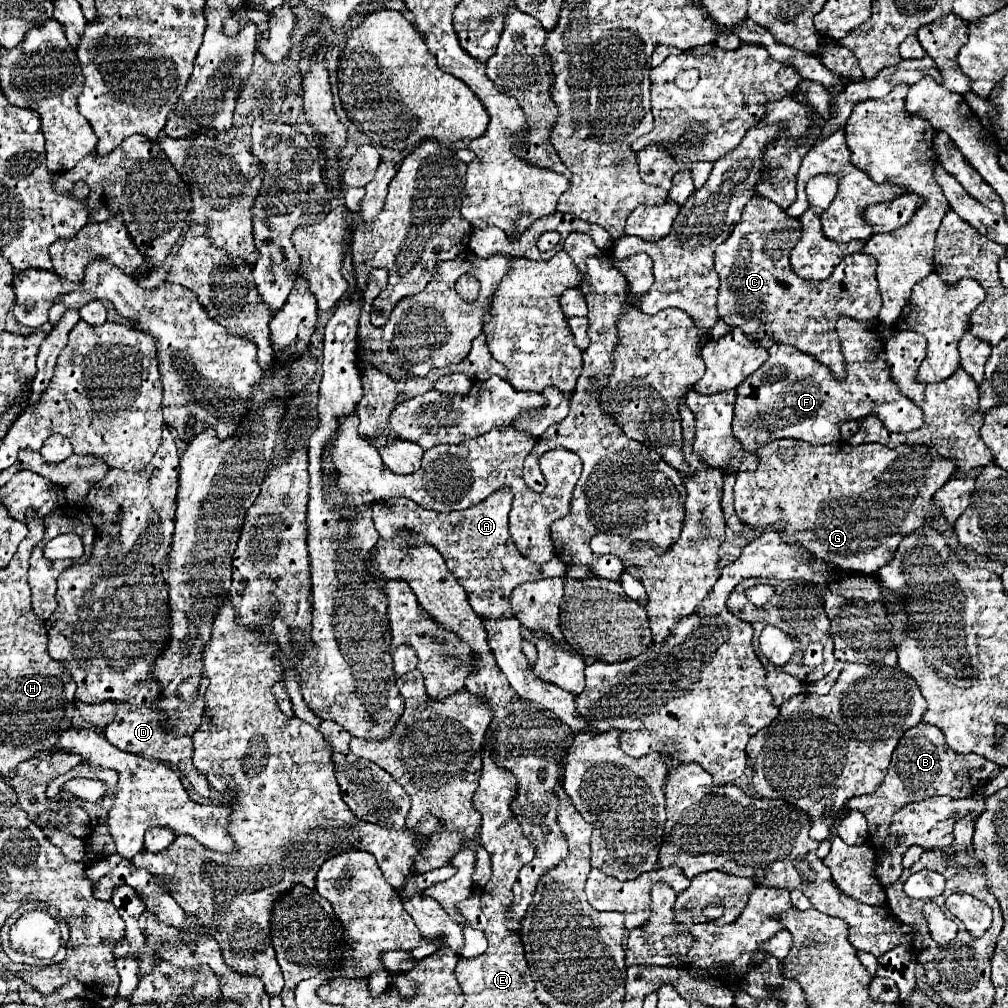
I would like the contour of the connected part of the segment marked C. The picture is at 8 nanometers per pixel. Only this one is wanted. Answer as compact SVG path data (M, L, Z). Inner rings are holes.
M752 196L742 212L742 220L734 226L732 234L716 248L714 264L720 276L720 290L718 290L718 316L728 326L738 326L742 332L752 340L762 340L764 336L772 336L778 342L792 344L802 352L812 354L816 360L826 364L836 378L844 378L844 358L840 352L840 340L836 334L836 320L840 316L852 316L860 322L872 320L878 316L882 300L876 282L876 260L862 252L850 254L836 266L828 280L802 280L790 270L790 250L796 246L798 236L802 232L802 224L798 218L792 218L766 198Z

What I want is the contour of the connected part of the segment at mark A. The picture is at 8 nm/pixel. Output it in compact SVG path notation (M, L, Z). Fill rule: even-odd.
M502 488L492 496L488 496L486 500L482 500L480 504L460 512L442 514L434 510L424 510L416 502L402 496L376 502L372 506L372 512L376 530L384 540L392 540L402 530L406 530L420 536L420 540L432 544L464 586L474 612L478 616L496 620L514 616L512 608L508 606L508 594L512 594L512 590L518 584L566 574L566 564L560 562L558 558L552 558L546 564L536 564L516 550L508 530L510 508L512 508L512 492L508 488Z

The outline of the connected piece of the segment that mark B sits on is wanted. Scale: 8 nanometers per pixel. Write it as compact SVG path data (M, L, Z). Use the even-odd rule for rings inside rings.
M926 722L916 724L904 736L900 738L900 744L896 746L892 754L892 762L888 768L888 774L884 782L878 786L876 792L868 796L856 796L848 800L850 810L860 810L868 820L868 832L870 842L880 850L882 856L888 852L882 850L884 842L888 840L888 826L892 822L892 816L906 804L924 800L930 796L950 796L950 798L968 798L974 790L980 788L980 784L988 778L994 778L1000 772L1000 766L986 760L980 754L956 754L946 746L944 734Z

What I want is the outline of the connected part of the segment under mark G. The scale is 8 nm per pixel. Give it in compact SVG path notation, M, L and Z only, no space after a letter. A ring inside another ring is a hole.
M780 438L776 442L768 442L766 446L762 446L760 450L756 450L758 458L760 458L760 464L754 472L740 472L736 474L738 480L736 480L736 486L734 486L734 508L736 508L736 514L738 518L748 524L750 528L754 530L766 530L768 526L772 524L778 524L778 530L782 532L782 540L784 542L790 542L790 544L800 544L804 548L808 548L812 554L816 554L818 558L830 562L832 566L840 568L840 570L848 570L848 572L860 572L860 574L876 574L878 568L882 568L884 564L888 564L894 556L894 550L898 548L900 540L916 530L926 514L928 514L928 508L930 508L930 502L932 502L932 496L936 494L936 490L948 482L952 478L952 474L956 472L956 466L950 458L940 458L936 454L936 450L932 450L930 446L924 446L924 444L914 444L914 446L898 446L898 448L886 448L886 446L880 446L880 444L864 444L864 446L856 446L852 448L848 442L844 440L838 440L838 442L832 442L832 444L824 444L824 446L812 446L808 442L802 442L802 440L790 440L790 438Z

